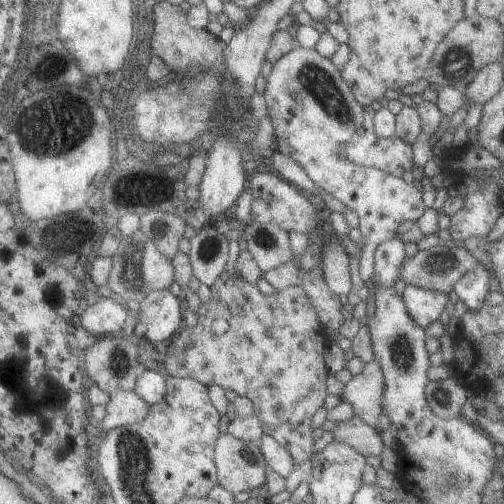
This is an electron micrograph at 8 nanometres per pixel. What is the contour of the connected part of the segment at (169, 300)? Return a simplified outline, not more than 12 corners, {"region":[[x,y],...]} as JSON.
{"region":[[168,289],[138,302],[141,344],[166,343],[183,324]]}

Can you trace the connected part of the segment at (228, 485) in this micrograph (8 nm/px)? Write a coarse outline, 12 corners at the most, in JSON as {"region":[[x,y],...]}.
{"region":[[219,434],[212,459],[229,494],[263,487],[256,441]]}

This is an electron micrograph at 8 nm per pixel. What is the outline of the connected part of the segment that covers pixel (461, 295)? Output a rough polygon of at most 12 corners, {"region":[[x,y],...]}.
{"region":[[475,265],[452,290],[469,310],[488,293],[490,272]]}

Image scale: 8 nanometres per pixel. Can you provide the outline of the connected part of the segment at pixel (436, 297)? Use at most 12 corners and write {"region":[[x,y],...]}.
{"region":[[404,286],[401,300],[422,329],[438,320],[445,293]]}

